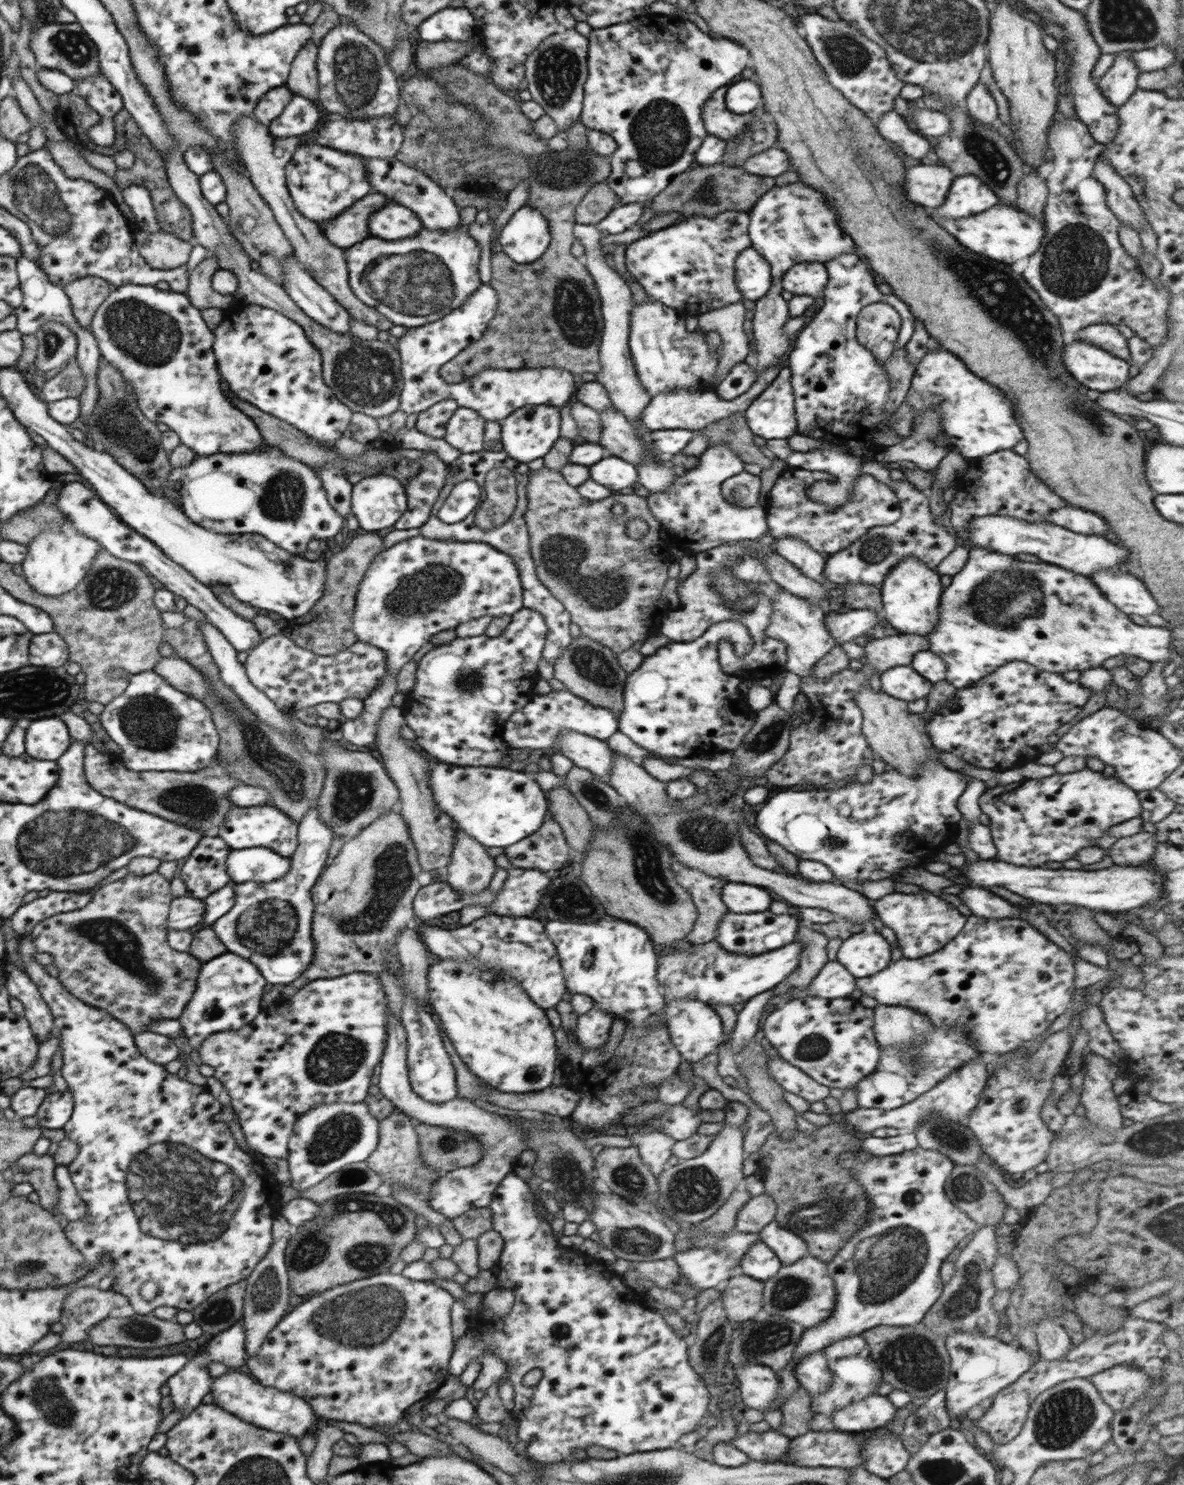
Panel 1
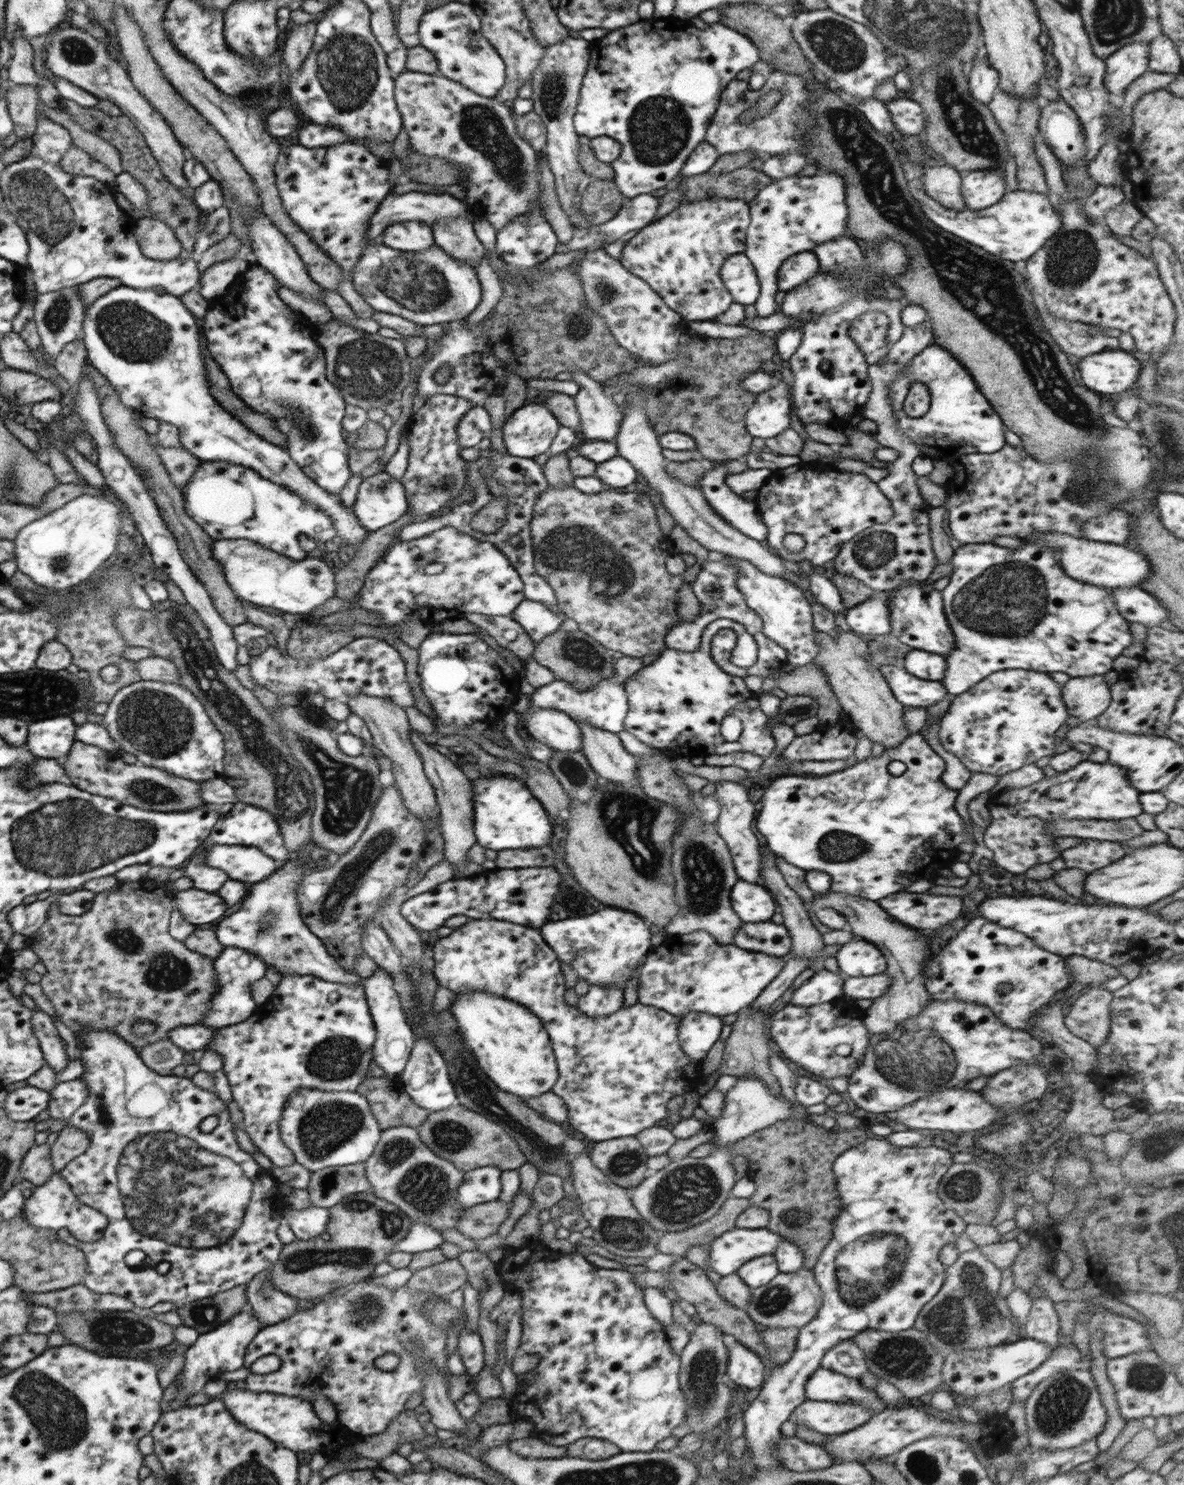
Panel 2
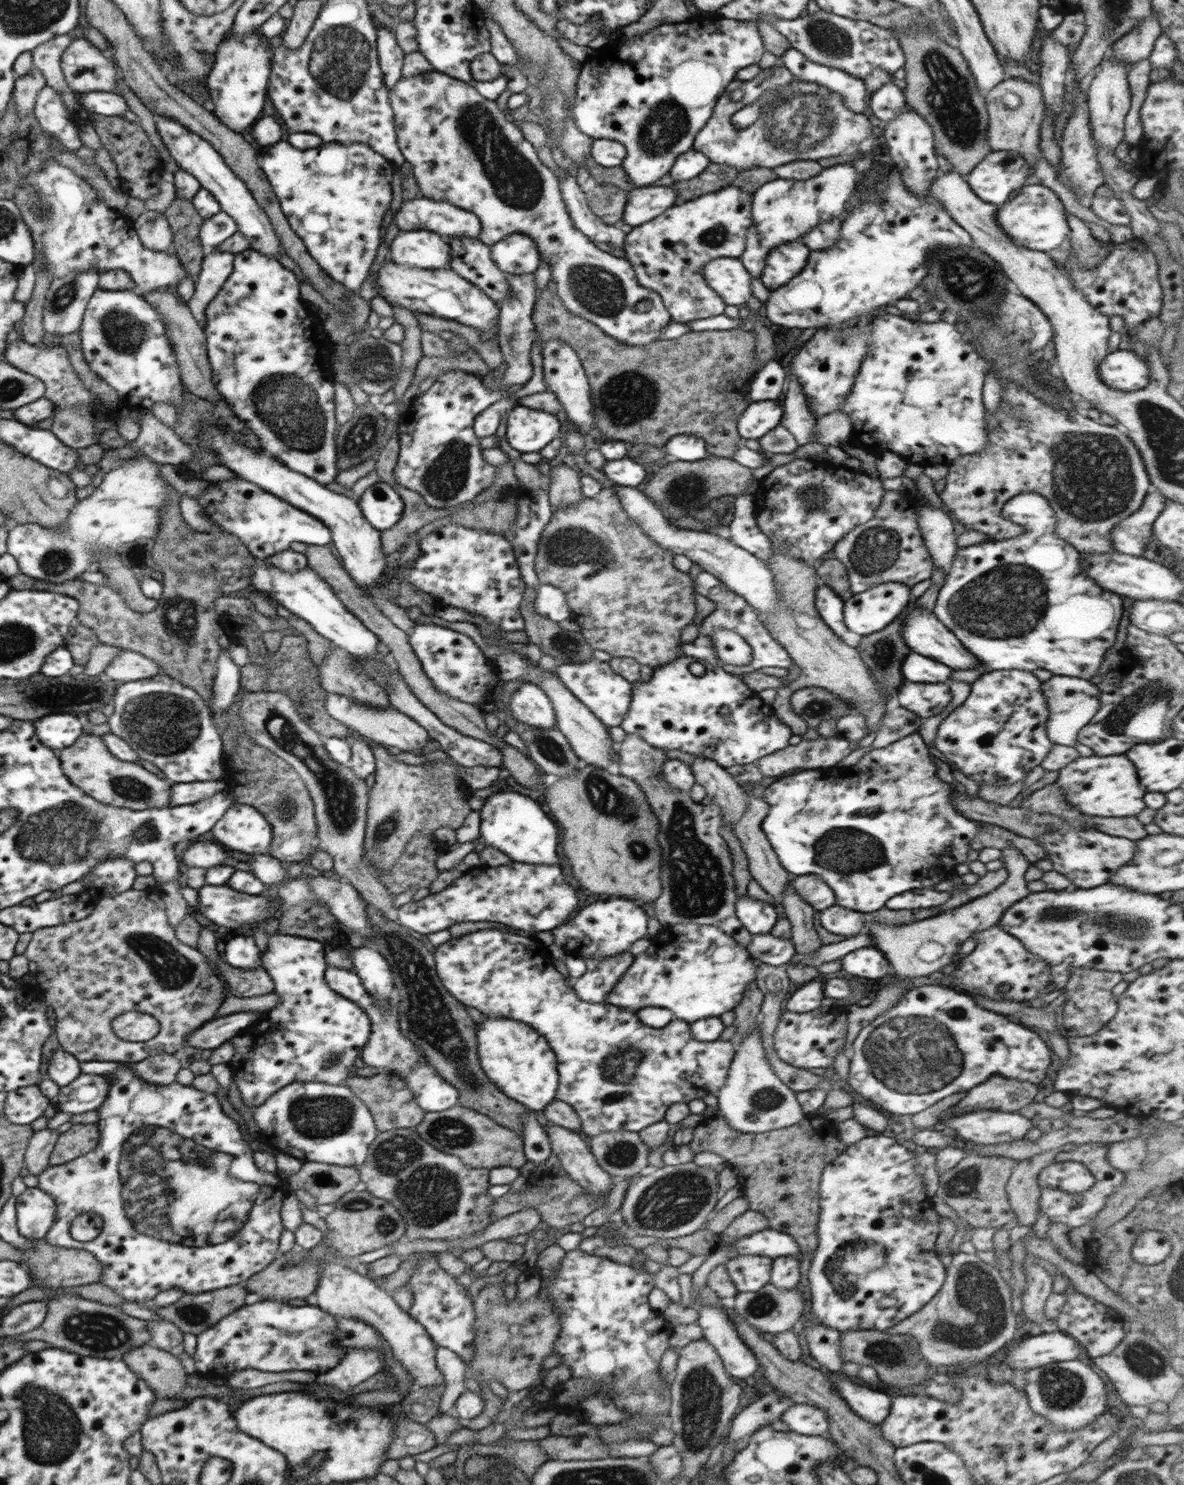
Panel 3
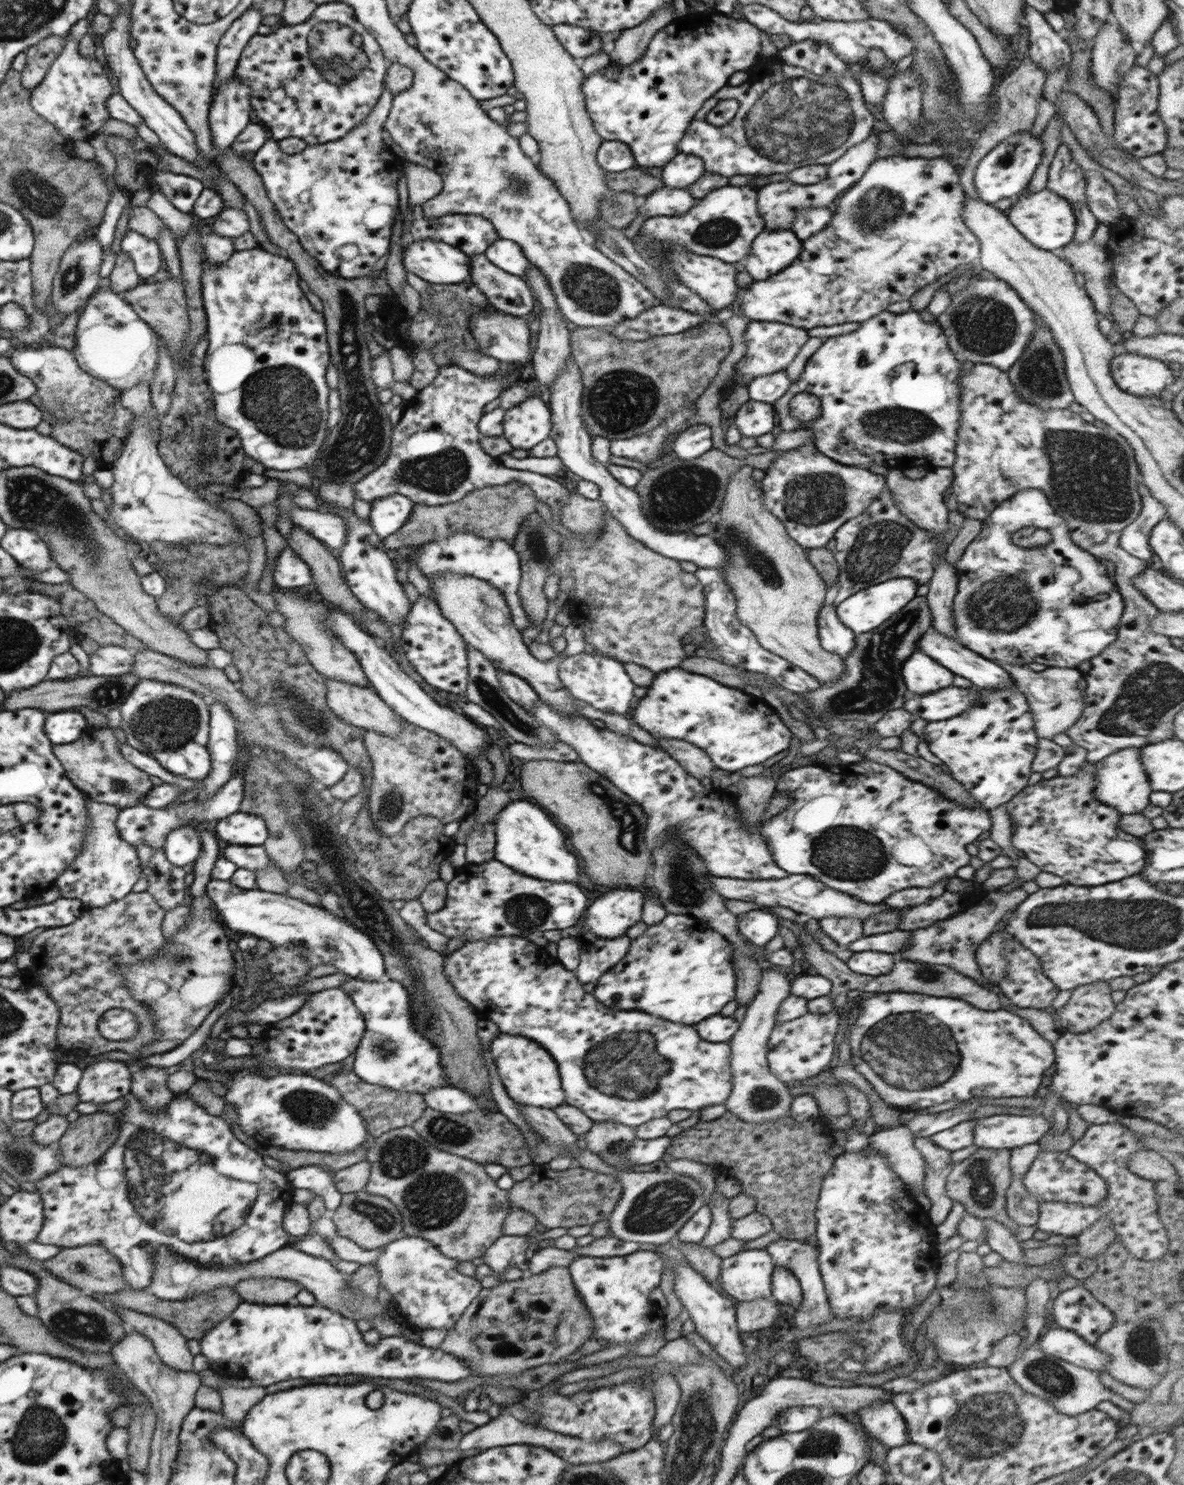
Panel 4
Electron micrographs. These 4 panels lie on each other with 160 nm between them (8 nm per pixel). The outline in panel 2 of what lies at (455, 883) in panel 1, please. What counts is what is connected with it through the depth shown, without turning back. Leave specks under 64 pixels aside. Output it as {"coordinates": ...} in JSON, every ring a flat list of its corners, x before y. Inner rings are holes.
{"coordinates":[[411,729,410,740,414,745,415,751,420,755,426,777,430,779,435,795,437,806,440,814,440,827,445,845,442,850,442,856,451,862,454,869,461,872,462,877,472,877,481,873,485,869,477,863,466,862,466,853,473,844,477,843,477,838,473,829,474,824,474,805,473,805,473,785,466,777,466,774,460,768,460,763,449,759,442,753,424,742,422,735]]}

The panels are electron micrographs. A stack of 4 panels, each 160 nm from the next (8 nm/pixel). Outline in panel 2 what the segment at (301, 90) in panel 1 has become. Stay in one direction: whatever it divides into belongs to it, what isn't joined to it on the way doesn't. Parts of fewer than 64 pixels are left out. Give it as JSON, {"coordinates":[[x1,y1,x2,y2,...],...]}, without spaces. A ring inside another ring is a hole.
{"coordinates":[[314,19,308,24,296,26,294,30,290,30,288,40,284,42,284,63,288,66,290,76,294,76,304,66,304,60,308,58,308,54,312,52,312,44,317,32,317,20]]}

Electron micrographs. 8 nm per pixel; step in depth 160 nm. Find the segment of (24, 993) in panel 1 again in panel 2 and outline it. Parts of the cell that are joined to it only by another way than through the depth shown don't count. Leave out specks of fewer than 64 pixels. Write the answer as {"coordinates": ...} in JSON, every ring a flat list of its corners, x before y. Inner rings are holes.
{"coordinates":[[40,1008,32,1010,32,1029,35,1030,34,1036,39,1042,43,1053,45,1064,47,1064,55,1074,60,1074,68,1066,67,1048,64,1048,62,1039,58,1034,58,1029,54,1025,54,1020]]}

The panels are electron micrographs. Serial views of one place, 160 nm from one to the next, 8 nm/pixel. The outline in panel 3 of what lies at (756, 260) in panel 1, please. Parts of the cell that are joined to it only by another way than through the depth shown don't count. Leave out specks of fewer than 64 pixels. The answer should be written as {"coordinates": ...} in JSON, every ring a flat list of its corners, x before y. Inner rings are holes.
{"coordinates":[[718,257,703,266,706,284,724,299,724,305,745,306,754,296,750,280,751,274,737,258]]}

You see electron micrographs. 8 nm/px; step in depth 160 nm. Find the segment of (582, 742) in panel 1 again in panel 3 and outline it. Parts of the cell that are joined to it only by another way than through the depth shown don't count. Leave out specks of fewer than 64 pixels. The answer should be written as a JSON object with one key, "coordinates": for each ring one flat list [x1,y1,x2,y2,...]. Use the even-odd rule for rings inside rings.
{"coordinates":[[524,683,512,693,511,711,527,725,546,729,558,729,556,715,548,696,534,683]]}

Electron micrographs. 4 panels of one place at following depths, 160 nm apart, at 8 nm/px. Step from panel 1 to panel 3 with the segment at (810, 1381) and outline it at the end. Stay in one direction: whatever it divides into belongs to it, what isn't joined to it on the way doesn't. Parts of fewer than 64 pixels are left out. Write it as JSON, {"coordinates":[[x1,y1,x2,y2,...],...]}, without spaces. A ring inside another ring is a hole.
{"coordinates":[[829,1372,829,1377,840,1396,859,1417,877,1425,888,1418,892,1398,885,1390,858,1385,850,1379,839,1379,832,1372]]}

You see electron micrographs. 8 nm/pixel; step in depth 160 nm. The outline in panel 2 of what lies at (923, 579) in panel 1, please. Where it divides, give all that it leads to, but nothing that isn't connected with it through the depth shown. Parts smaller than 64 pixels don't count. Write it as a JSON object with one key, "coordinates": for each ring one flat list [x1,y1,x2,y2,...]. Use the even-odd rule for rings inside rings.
{"coordinates":[[926,581,913,582,912,584,903,584,900,588,889,591,890,614,891,614,891,633,889,637,895,637,900,643,912,649,923,650,932,654,942,654,948,656,954,649,954,636,948,624,946,613,944,612,944,603,940,591,933,587,933,583]]}

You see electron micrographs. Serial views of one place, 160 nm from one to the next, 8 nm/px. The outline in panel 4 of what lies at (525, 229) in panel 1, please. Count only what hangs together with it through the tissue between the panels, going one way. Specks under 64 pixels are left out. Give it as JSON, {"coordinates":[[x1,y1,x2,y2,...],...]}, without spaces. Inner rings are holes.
{"coordinates":[[498,239,484,252,486,258,498,268,504,269,510,274,523,276,530,262,524,256,520,245,512,240]]}

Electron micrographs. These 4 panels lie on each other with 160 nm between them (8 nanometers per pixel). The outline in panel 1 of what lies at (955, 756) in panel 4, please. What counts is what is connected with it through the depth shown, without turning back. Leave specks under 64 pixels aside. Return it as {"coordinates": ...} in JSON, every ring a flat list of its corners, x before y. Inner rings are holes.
{"coordinates":[[1021,660,1007,662,997,668,992,674,987,674,979,682,966,688,958,688,955,693,955,704,941,707,928,721,928,736,936,749,952,752,954,756,965,760,972,766,1003,772,1024,766,1029,762,1036,762,1040,753,1049,745,1049,736,1052,736,1066,724,1092,696,1089,688,1079,685,1079,681,1071,682,1060,673,1040,670]]}

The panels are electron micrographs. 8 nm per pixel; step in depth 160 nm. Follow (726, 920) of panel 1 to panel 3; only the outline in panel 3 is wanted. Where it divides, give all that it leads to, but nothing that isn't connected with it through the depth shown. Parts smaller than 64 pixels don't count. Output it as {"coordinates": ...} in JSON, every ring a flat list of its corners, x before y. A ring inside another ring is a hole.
{"coordinates":[[770,933,752,934,752,936,746,950,752,958,760,962,785,967,797,953,791,939,776,938]]}

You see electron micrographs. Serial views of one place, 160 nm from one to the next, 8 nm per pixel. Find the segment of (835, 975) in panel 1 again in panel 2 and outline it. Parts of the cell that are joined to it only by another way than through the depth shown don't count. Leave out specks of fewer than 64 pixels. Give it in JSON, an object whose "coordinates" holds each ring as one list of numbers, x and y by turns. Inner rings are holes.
{"coordinates":[[826,969,818,971,795,990,790,1004,812,1007,839,1000,844,997,844,982,844,974,830,973]]}

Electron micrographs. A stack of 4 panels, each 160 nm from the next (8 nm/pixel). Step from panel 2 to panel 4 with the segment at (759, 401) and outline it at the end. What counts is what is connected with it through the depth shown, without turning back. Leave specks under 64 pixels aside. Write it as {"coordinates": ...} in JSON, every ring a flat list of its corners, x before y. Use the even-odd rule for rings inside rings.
{"coordinates":[[749,400,740,406,734,423,742,436,762,436,777,429,777,414,772,404]]}

